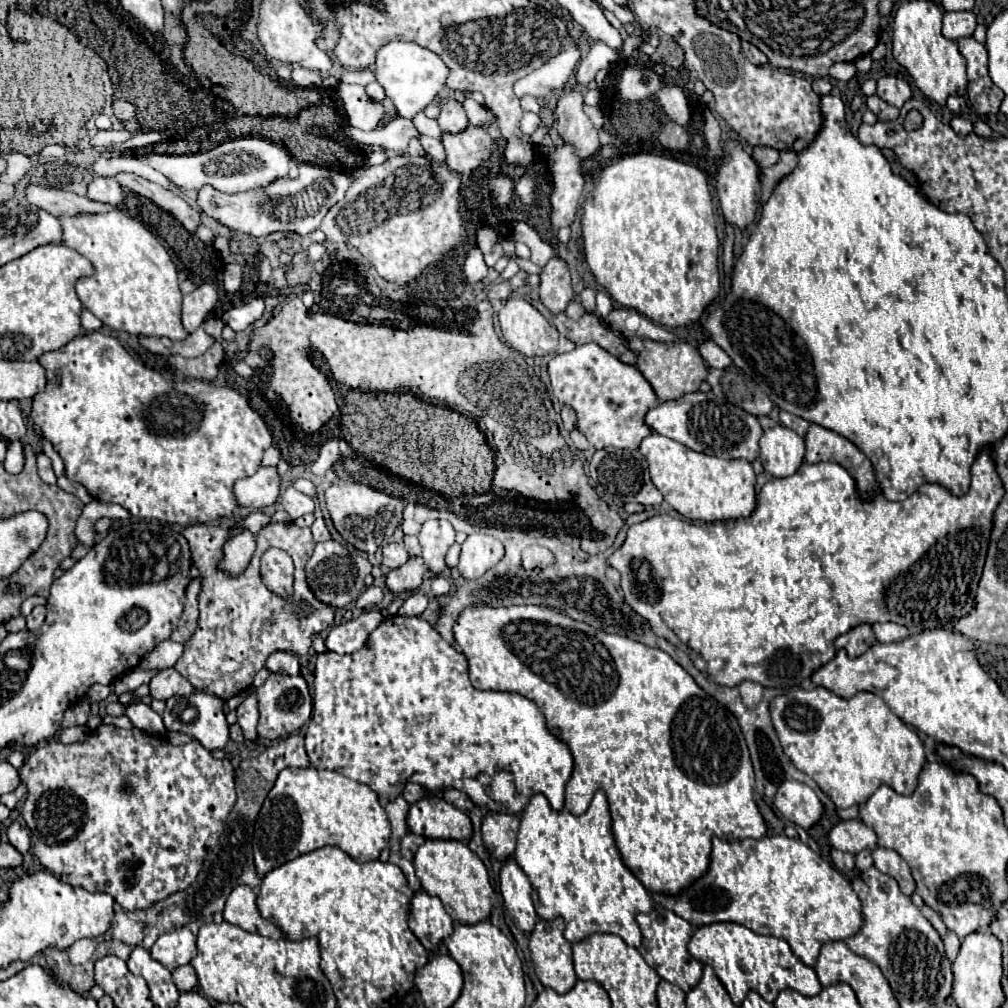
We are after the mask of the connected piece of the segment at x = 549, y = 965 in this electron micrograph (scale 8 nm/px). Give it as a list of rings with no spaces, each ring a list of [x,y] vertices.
[[[563,919],[539,921],[529,939],[529,951],[539,981],[557,993],[567,993],[577,983],[571,943],[563,937],[563,931]]]

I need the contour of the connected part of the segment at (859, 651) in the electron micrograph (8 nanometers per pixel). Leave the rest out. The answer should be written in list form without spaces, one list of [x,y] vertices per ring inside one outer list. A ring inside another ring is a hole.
[[[857,625],[849,633],[837,637],[835,647],[845,649],[847,655],[855,659],[855,657],[863,655],[873,643],[875,643],[875,635],[873,635],[871,625]]]

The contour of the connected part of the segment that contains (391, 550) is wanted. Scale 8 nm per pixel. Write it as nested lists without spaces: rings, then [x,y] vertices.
[[[385,543],[383,545],[383,567],[387,569],[397,569],[403,563],[407,563],[409,553],[405,551],[403,545],[399,543]]]

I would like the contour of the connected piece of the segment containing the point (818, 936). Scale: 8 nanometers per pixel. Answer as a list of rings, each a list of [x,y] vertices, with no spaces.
[[[787,835],[743,839],[735,843],[727,843],[713,837],[709,871],[691,887],[687,887],[681,895],[653,895],[653,899],[663,907],[675,911],[679,917],[683,917],[695,927],[719,921],[733,921],[749,927],[755,933],[781,937],[789,943],[791,951],[809,967],[815,965],[821,945],[825,945],[827,941],[841,941],[853,937],[853,933],[857,933],[857,929],[861,929],[863,925],[861,901],[851,889],[851,883],[843,879],[841,873],[837,873],[825,859],[821,859],[821,855],[811,851],[803,841],[789,839]]]

